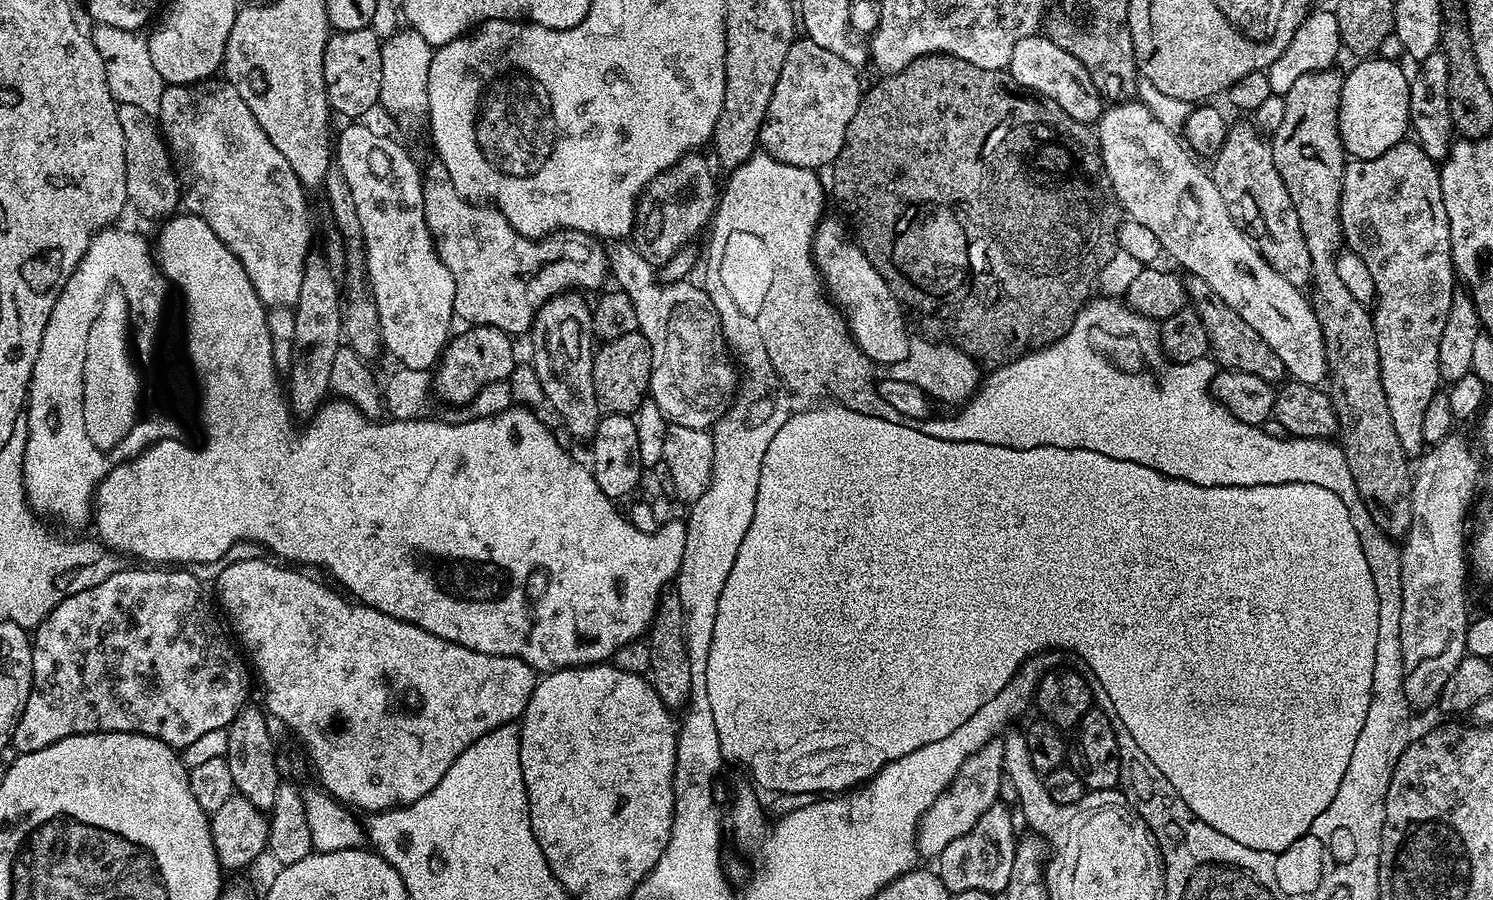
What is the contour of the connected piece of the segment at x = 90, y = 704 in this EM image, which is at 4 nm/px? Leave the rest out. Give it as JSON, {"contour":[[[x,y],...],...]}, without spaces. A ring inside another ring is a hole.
{"contour":[[[164,566],[136,567],[140,568],[125,567],[110,578],[106,578],[106,582],[98,582],[98,586],[90,586],[90,590],[82,590],[66,598],[34,629],[34,635],[31,637],[32,689],[26,698],[26,706],[16,718],[16,729],[12,732],[11,747],[17,748],[15,750],[17,753],[46,750],[46,746],[54,746],[54,742],[62,742],[62,738],[85,736],[91,732],[137,732],[143,736],[158,738],[174,749],[183,750],[186,746],[190,746],[190,742],[202,738],[202,734],[207,734],[210,730],[227,728],[240,713],[241,707],[249,703],[249,665],[242,659],[237,645],[230,639],[226,628],[224,633],[224,628],[220,625],[221,617],[213,601],[211,599],[208,601],[204,597],[205,585],[198,580],[195,571],[169,570]]]}

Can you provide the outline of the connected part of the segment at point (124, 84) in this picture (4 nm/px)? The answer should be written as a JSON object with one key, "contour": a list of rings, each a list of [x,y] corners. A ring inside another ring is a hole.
{"contour":[[[105,24],[93,29],[90,35],[98,54],[102,54],[102,66],[106,66],[106,82],[117,105],[125,103],[138,106],[153,118],[159,117],[160,103],[166,85],[162,74],[158,74],[158,69],[154,67],[154,62],[150,58],[147,35],[130,30],[118,30]]]}

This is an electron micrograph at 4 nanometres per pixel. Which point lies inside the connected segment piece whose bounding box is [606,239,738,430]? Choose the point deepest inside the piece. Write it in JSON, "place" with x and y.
{"place":[693,381]}

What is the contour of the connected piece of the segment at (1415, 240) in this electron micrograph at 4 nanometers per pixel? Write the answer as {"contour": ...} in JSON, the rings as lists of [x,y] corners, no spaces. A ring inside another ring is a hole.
{"contour":[[[1415,142],[1395,144],[1386,154],[1378,154],[1378,158],[1369,160],[1349,159],[1344,165],[1344,181],[1342,182],[1342,198],[1340,199],[1340,229],[1344,232],[1343,243],[1351,251],[1356,252],[1366,262],[1366,270],[1370,270],[1370,278],[1374,280],[1376,298],[1372,312],[1372,325],[1376,331],[1378,346],[1378,362],[1382,390],[1386,390],[1386,406],[1390,406],[1390,422],[1394,422],[1394,434],[1398,434],[1398,443],[1410,458],[1424,455],[1426,445],[1422,434],[1422,414],[1426,414],[1426,406],[1436,392],[1441,391],[1442,379],[1439,372],[1439,343],[1442,330],[1445,329],[1447,315],[1451,310],[1451,298],[1458,291],[1458,276],[1452,266],[1452,247],[1450,246],[1450,222],[1446,218],[1446,202],[1442,202],[1442,186],[1440,185],[1440,170],[1437,161],[1432,160]]]}

